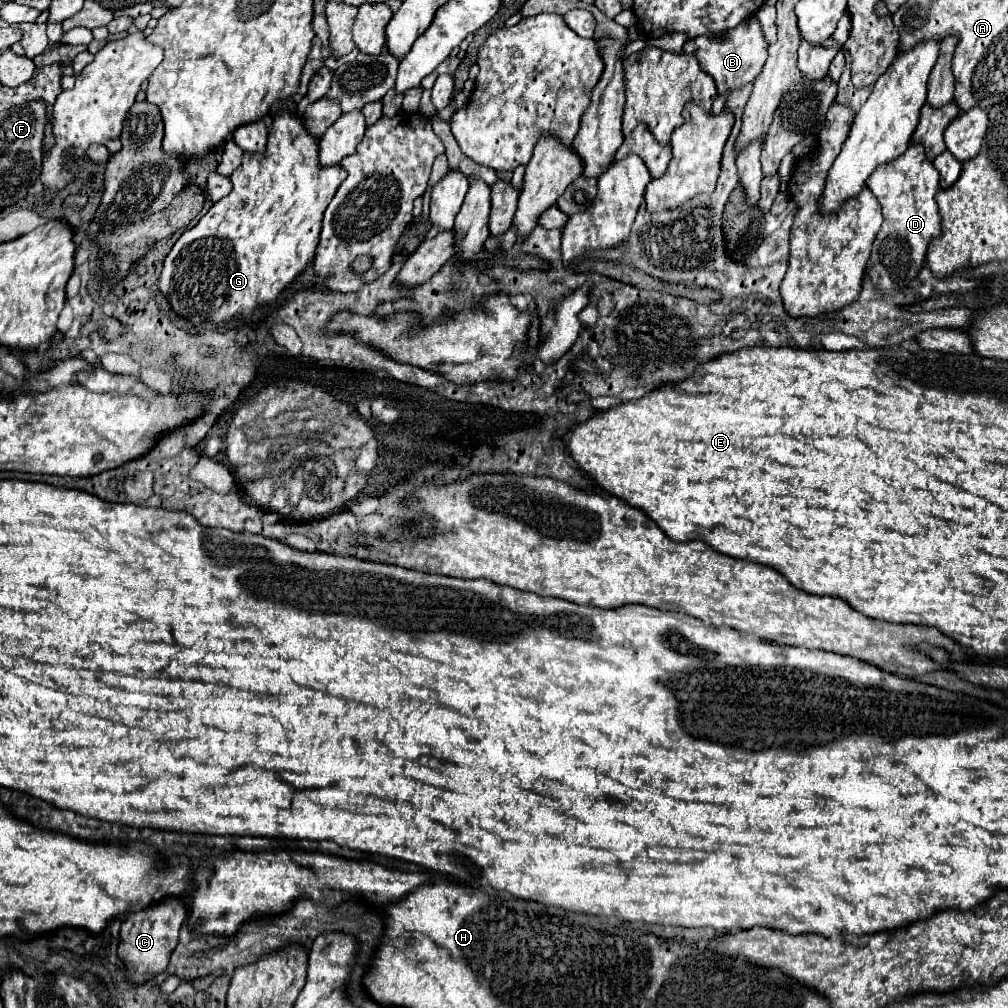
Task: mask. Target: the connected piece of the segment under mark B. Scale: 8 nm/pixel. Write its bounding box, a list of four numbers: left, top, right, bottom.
[685,15,767,93]

